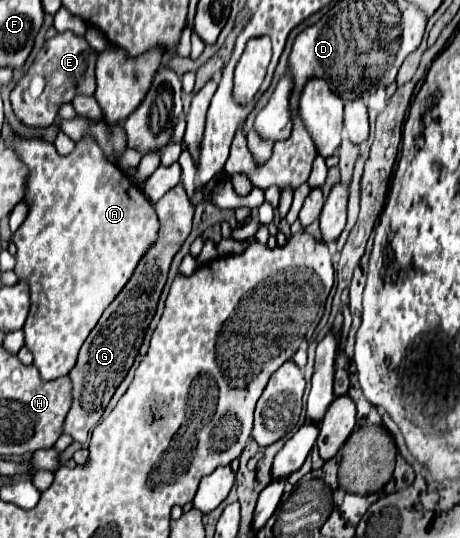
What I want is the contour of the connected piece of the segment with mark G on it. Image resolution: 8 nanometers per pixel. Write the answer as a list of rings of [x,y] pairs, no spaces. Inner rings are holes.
[[[182,183],[172,187],[160,201],[156,201],[154,209],[160,219],[160,231],[158,231],[156,243],[146,251],[144,259],[140,259],[132,279],[124,285],[122,293],[102,313],[98,325],[92,329],[92,333],[88,335],[88,339],[84,341],[84,345],[80,349],[74,369],[68,373],[68,377],[72,379],[72,407],[64,421],[64,433],[70,435],[78,443],[84,443],[88,439],[92,427],[102,417],[104,407],[108,405],[114,391],[128,375],[128,371],[140,351],[140,345],[144,341],[152,315],[156,313],[156,305],[158,305],[160,293],[164,289],[172,257],[178,253],[178,249],[186,241],[186,237],[190,235],[194,207],[192,207]]]

